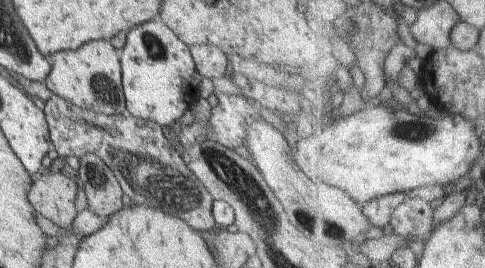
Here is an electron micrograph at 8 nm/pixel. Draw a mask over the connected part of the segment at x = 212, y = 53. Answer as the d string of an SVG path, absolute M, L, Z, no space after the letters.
M207 43L202 45L191 45L192 54L197 72L203 77L214 79L223 77L227 70L228 56L218 46Z

